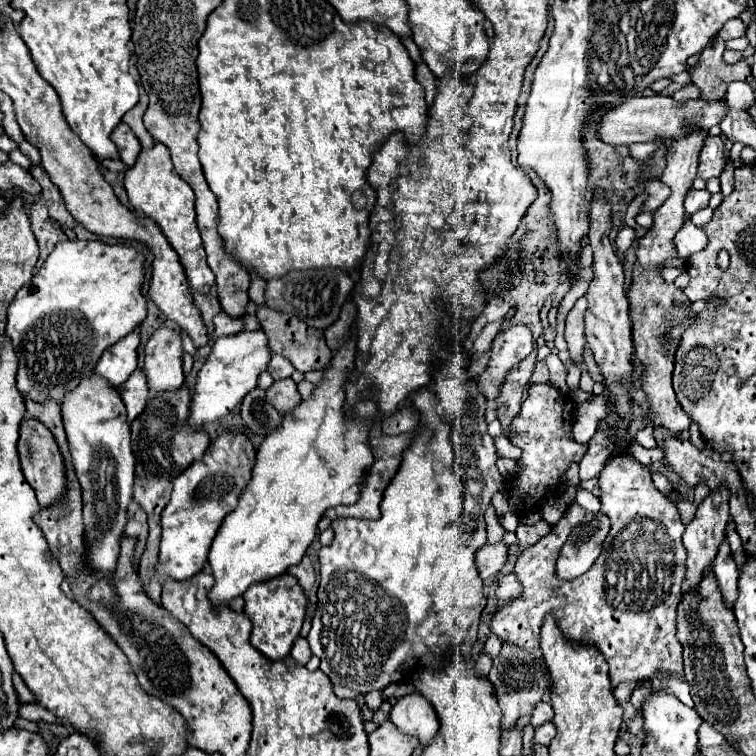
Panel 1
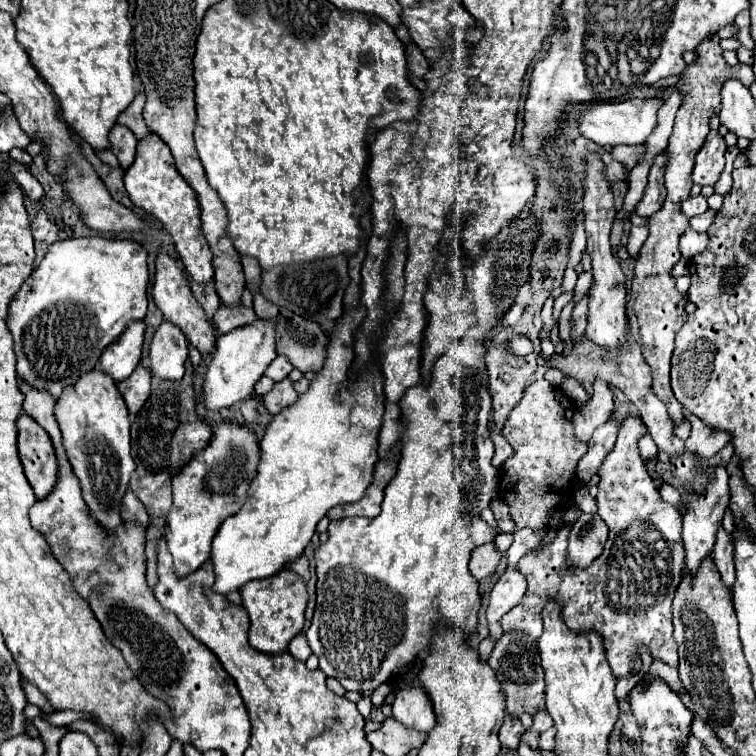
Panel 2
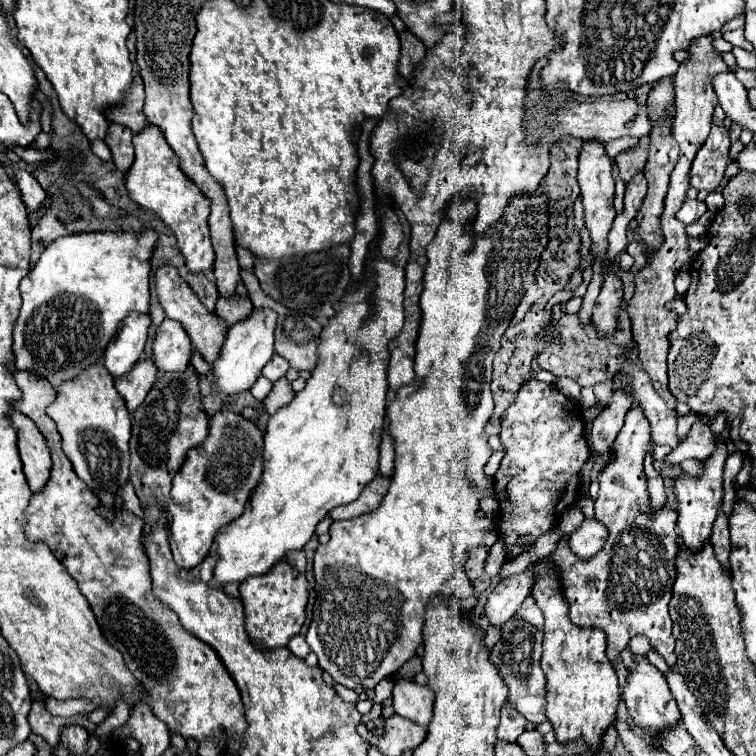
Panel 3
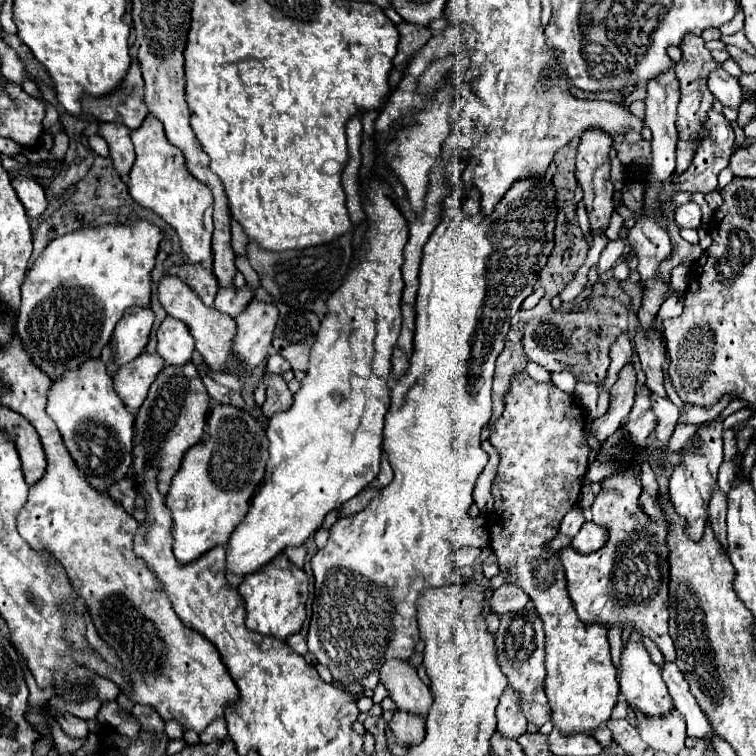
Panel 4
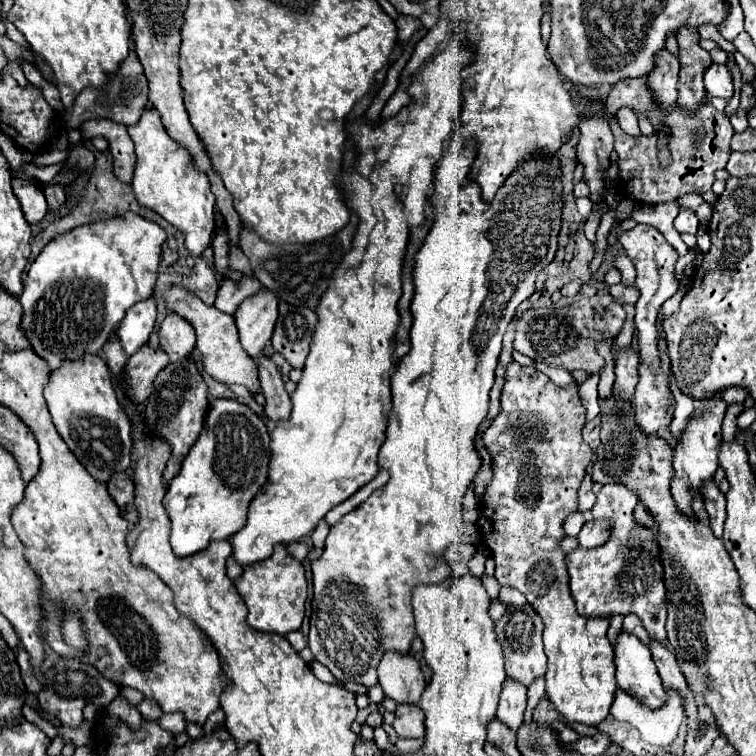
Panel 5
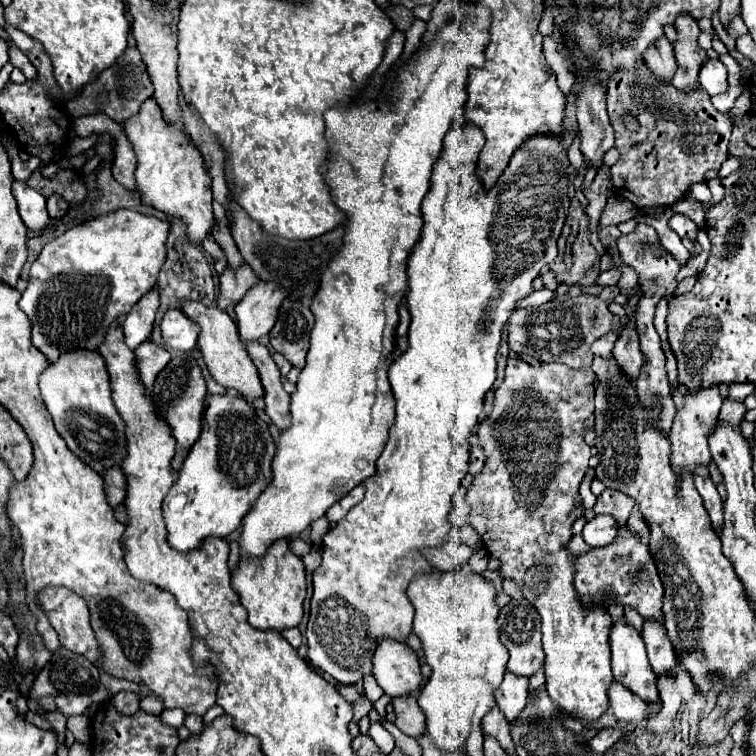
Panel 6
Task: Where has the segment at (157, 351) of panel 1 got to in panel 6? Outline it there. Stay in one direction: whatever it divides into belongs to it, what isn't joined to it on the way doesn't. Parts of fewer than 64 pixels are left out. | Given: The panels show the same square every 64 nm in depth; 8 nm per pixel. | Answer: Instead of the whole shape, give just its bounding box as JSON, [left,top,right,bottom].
[160,306,200,352]

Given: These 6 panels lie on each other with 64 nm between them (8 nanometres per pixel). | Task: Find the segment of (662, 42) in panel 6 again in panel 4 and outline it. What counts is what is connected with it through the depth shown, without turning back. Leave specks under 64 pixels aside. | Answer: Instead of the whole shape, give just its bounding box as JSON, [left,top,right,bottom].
[644,68,678,208]

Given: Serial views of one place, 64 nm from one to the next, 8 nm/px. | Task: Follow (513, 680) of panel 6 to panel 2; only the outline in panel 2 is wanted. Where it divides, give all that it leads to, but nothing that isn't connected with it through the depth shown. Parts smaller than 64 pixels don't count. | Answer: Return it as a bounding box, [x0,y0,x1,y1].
[498,714,526,750]

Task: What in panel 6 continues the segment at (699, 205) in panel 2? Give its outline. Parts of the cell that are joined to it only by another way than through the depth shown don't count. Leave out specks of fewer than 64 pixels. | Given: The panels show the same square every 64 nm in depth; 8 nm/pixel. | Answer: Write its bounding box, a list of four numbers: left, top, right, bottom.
[668,214,698,240]

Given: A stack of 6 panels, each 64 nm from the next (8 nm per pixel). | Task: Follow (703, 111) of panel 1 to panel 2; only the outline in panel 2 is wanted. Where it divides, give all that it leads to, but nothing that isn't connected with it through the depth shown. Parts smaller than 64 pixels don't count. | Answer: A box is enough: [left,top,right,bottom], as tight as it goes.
[575,98,662,146]

